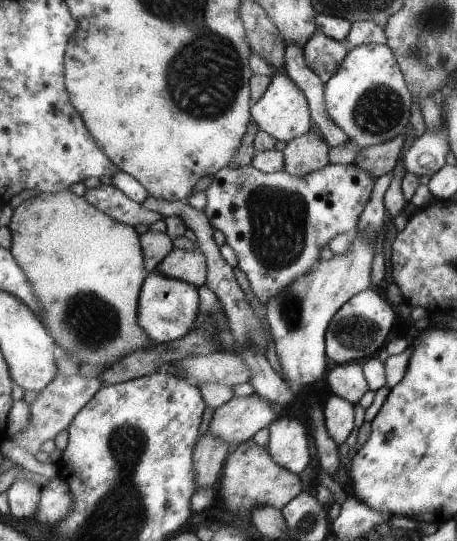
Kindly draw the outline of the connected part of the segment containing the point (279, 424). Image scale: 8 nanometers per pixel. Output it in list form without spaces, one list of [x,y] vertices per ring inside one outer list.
[[[281,414],[267,429],[269,437],[265,451],[279,467],[299,474],[310,462],[309,437],[302,423]]]

